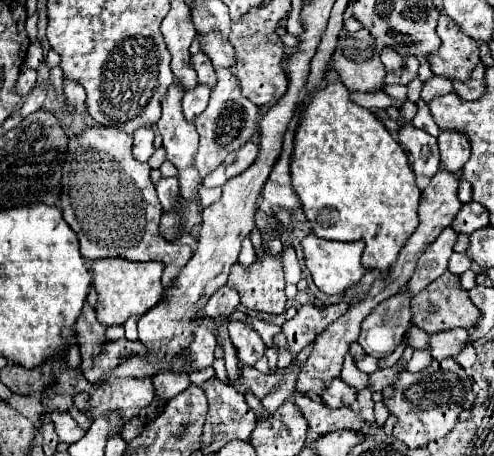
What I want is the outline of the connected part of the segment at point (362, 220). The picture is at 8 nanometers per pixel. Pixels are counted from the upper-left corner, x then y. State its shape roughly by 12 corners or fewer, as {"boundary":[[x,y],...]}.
{"boundary":[[341,82],[291,182],[313,234],[387,272],[419,224],[405,150]]}

